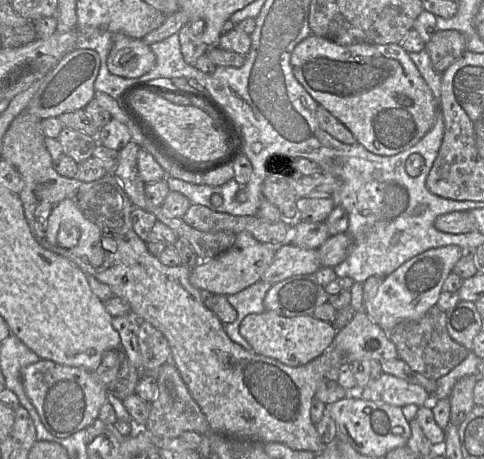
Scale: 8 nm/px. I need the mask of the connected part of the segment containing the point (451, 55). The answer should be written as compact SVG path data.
M456 30L436 31L426 43L425 50L429 54L434 70L440 74L456 61L466 49L466 40Z

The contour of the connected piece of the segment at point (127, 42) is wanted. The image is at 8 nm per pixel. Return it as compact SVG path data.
M115 34L107 58L109 71L124 78L137 78L151 71L156 56L142 39Z

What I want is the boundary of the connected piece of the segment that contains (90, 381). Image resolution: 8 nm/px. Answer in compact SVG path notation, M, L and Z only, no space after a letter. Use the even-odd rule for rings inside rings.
M40 359L26 366L21 373L24 391L35 407L41 422L52 435L67 438L76 432L86 429L99 416L101 406L107 402L106 388L84 368L59 364Z

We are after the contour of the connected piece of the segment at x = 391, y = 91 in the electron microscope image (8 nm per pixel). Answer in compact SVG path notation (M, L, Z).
M311 34L296 45L290 64L294 76L310 96L343 123L357 142L371 153L382 156L401 153L416 145L435 123L434 96L409 53L400 44L339 45Z

